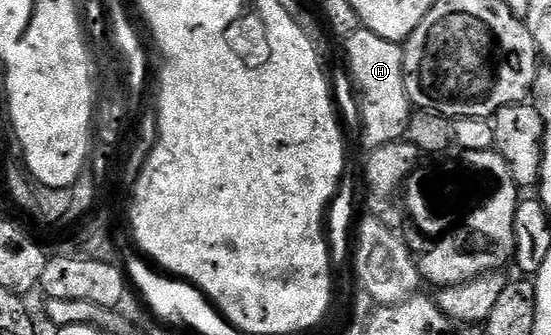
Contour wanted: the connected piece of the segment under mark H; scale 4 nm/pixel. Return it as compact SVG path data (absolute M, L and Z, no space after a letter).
M364 28L344 39L345 62L361 97L361 122L370 143L395 142L404 135L411 117L411 103L403 84L402 47Z

